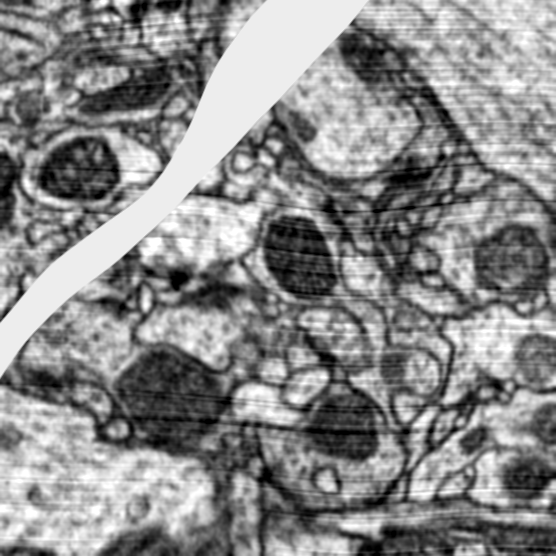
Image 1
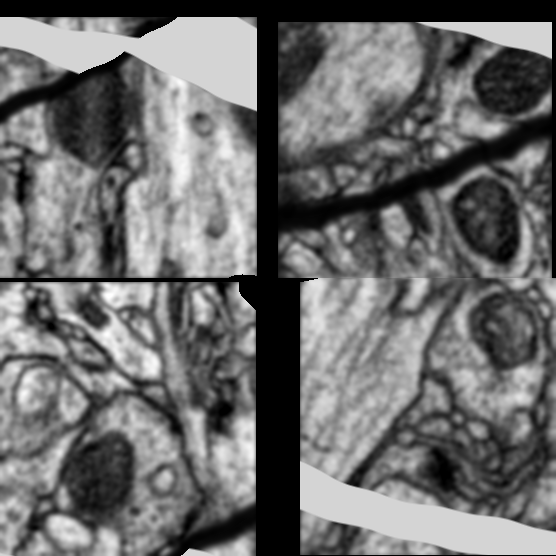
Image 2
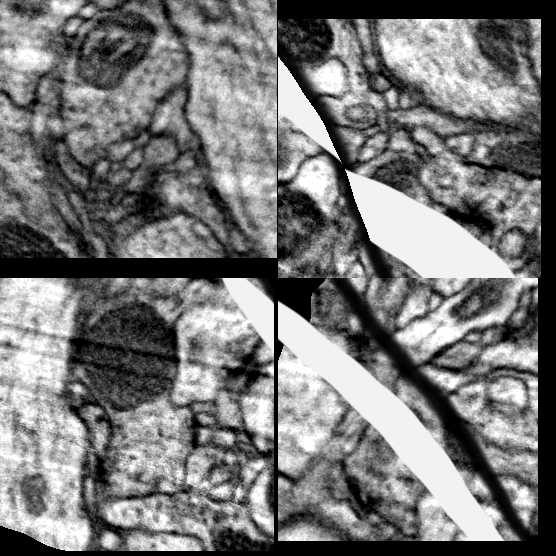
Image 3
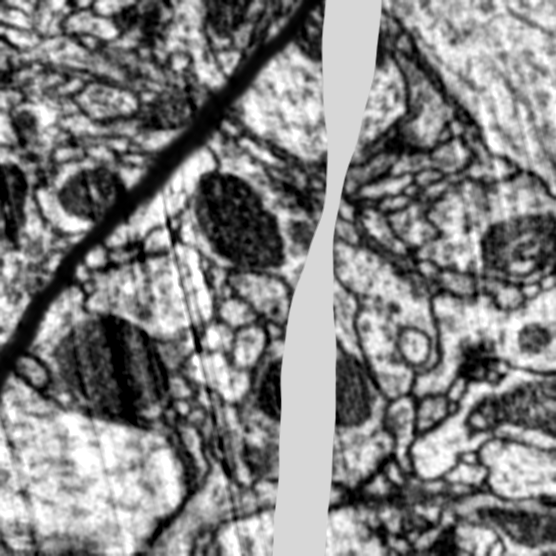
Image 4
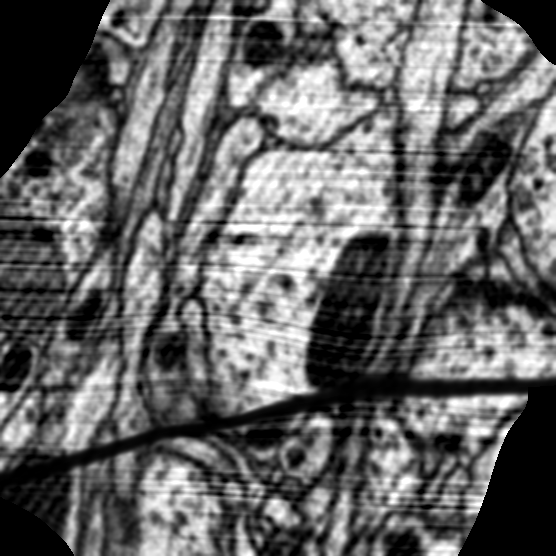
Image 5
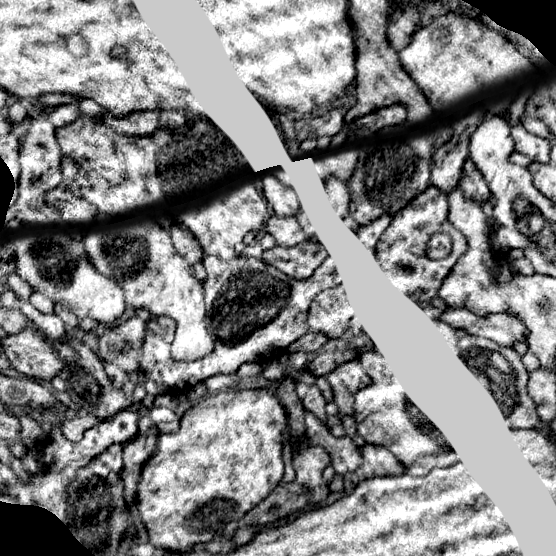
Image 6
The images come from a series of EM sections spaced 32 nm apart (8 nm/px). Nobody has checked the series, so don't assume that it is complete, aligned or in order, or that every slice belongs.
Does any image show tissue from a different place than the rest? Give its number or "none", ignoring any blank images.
5

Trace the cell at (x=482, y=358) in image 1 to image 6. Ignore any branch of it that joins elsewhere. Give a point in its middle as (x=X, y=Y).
(x=550, y=306)

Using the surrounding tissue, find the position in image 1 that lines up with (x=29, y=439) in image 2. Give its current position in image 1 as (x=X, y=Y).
(x=391, y=363)

